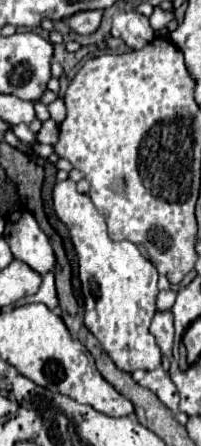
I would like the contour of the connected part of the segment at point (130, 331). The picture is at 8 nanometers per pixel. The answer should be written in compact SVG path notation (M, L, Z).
M71 179L55 185L53 203L55 203L57 217L67 225L71 233L71 241L79 255L79 279L81 279L83 297L85 297L85 327L99 339L101 347L109 353L109 357L121 371L133 373L137 369L143 369L143 371L157 369L161 365L161 351L155 343L155 337L149 333L149 323L155 315L155 297L159 293L155 265L147 261L131 241L113 241L107 235L105 219L99 215L89 195L83 195L75 189L75 183Z

